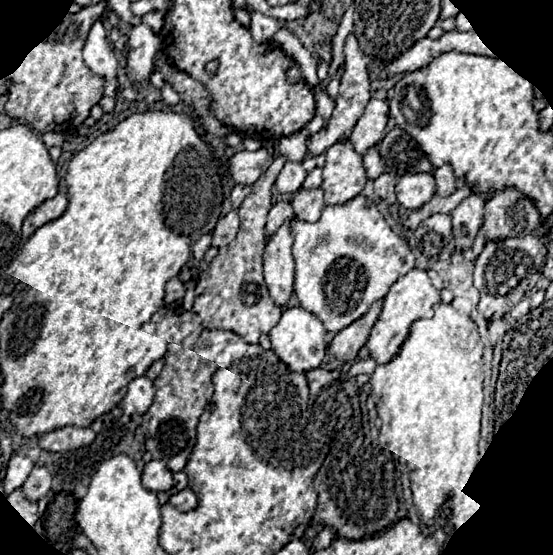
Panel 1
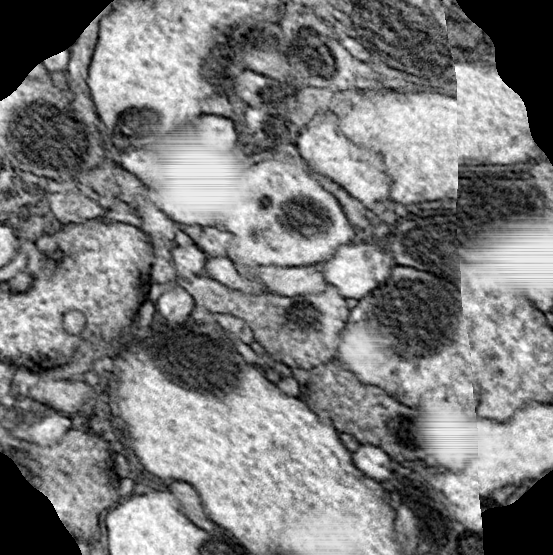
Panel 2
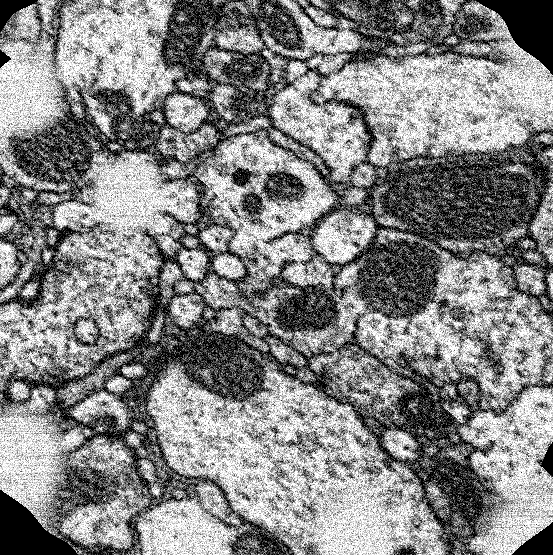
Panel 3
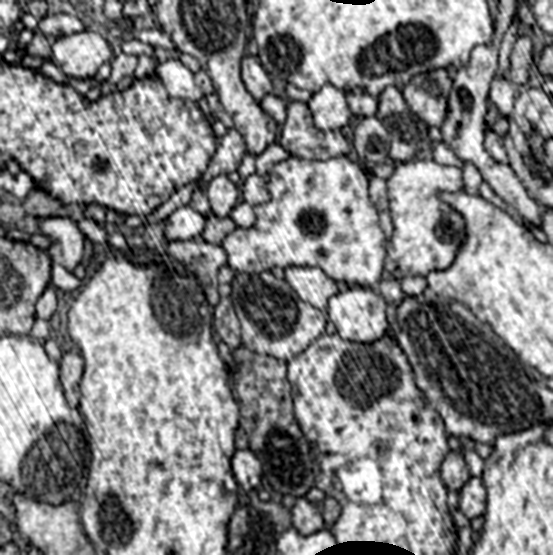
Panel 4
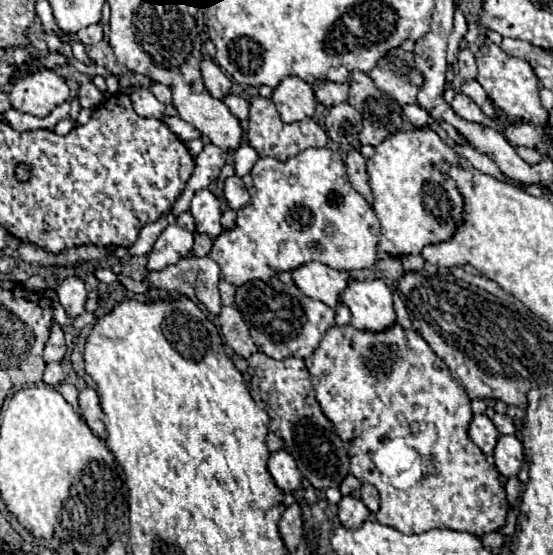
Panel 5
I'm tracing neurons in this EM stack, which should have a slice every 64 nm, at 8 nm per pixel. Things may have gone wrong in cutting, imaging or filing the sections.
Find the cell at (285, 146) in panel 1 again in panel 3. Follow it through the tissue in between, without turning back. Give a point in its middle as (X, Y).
(170, 273)

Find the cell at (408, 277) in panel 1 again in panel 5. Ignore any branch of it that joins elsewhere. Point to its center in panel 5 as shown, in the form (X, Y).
(417, 206)

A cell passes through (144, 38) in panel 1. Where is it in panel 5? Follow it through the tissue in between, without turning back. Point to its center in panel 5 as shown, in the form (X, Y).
(71, 294)

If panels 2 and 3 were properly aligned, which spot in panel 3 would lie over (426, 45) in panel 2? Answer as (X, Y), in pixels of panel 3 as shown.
(387, 6)

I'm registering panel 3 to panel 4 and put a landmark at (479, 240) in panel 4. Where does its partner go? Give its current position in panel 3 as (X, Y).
(381, 99)

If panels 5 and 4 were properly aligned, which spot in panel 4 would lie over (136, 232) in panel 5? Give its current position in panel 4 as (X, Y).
(147, 206)

